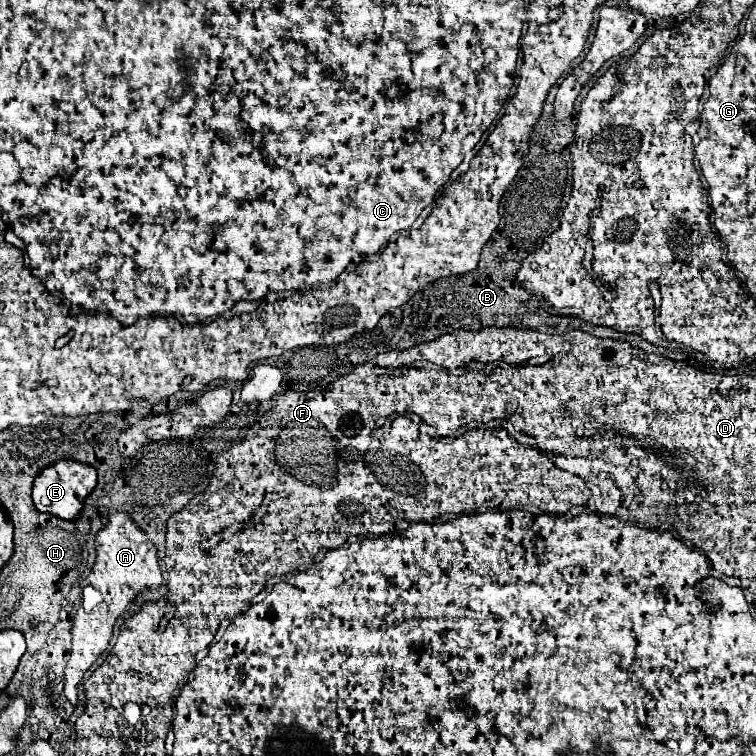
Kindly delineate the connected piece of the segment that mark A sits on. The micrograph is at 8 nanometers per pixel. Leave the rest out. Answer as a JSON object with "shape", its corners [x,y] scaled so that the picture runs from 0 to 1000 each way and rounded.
{"shape":[[[147,679],[144,694],[131,702],[128,742],[123,758],[110,769],[110,798],[102,808],[97,827],[97,861],[86,885],[86,919],[97,935],[102,935],[102,906],[131,866],[142,858],[155,819],[168,808],[179,790],[197,779],[210,779],[216,771],[213,753],[208,747],[208,726],[194,708],[171,687],[168,679]]]}

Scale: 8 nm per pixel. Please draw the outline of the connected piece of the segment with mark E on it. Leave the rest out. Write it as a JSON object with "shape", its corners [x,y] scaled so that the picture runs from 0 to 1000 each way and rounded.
{"shape":[[[75,610],[65,618],[60,618],[46,639],[44,639],[44,665],[49,676],[67,679],[73,684],[81,684],[86,689],[99,689],[107,681],[110,660],[126,647],[128,642],[128,626],[120,615],[104,612],[104,610]]]}

